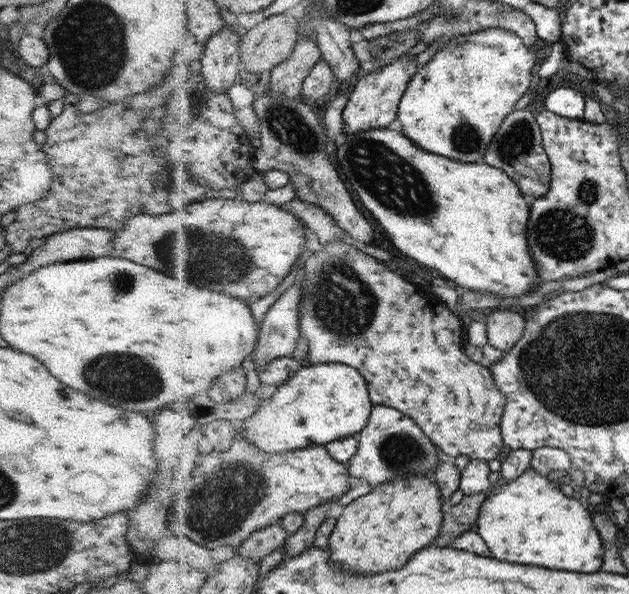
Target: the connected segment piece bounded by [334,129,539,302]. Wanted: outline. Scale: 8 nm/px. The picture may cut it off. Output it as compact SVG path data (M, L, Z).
M379 129L359 133L358 135L346 135L345 143L334 151L337 154L342 170L348 181L360 196L363 204L372 212L379 224L388 232L394 242L396 252L401 252L416 260L428 268L438 270L440 276L450 282L452 285L458 285L464 289L472 290L472 292L480 292L480 294L494 294L496 298L502 298L503 302L510 302L513 298L522 298L526 294L530 294L538 282L538 267L536 267L535 258L533 258L531 245L526 240L526 226L530 223L531 210L528 206L529 202L524 200L524 196L518 190L515 182L503 170L490 166L486 163L466 163L445 158L444 156L434 155L425 152L422 148L416 147L416 144L409 140L403 132L396 130Z

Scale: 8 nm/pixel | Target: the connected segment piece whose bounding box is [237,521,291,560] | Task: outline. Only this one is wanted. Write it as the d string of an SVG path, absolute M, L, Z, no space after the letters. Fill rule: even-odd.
M278 522L255 532L250 539L237 548L237 554L246 556L250 560L264 560L270 554L274 554L280 546L287 543L290 532L284 528L283 522Z

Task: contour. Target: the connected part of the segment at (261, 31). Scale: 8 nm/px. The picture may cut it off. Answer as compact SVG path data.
M285 14L268 17L242 38L243 68L256 74L273 71L292 56L300 38L300 19Z

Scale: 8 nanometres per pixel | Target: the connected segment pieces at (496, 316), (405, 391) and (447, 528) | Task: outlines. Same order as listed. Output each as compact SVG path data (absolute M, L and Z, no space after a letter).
M496 310L485 320L488 343L501 351L509 351L521 340L525 317L511 310Z
M336 241L324 245L324 248L316 252L310 259L305 262L306 273L301 282L304 282L304 299L302 299L302 334L307 338L309 344L308 359L305 366L314 366L314 364L344 363L358 368L364 374L364 378L368 380L368 388L370 388L372 402L375 406L394 407L406 414L412 415L418 421L418 424L424 429L424 434L436 445L442 448L442 451L450 458L457 456L468 456L470 460L492 460L503 456L501 449L505 442L502 437L502 429L500 428L500 419L506 410L507 398L504 392L500 391L495 377L492 376L491 369L485 361L478 364L474 360L470 360L464 350L464 326L462 320L452 314L443 300L439 296L429 290L428 287L421 283L414 283L410 278L396 272L392 267L388 267L385 262L378 260L376 256L363 252L362 248L356 247L348 241Z
M478 492L465 496L456 505L449 505L444 511L443 530L440 531L440 538L432 544L434 547L448 547L452 544L455 537L462 532L470 530L470 527L477 522L479 509L485 502L487 492Z

